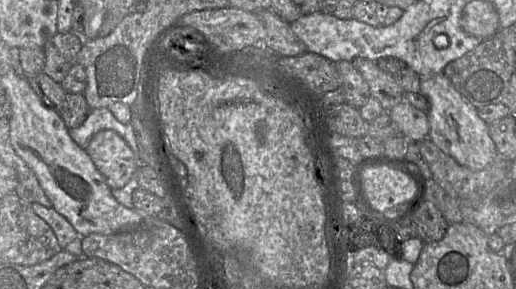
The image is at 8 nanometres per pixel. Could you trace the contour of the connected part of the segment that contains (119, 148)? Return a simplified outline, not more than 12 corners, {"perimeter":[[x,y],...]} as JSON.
{"perimeter":[[113,130],[85,151],[112,190],[123,188],[139,158]]}

